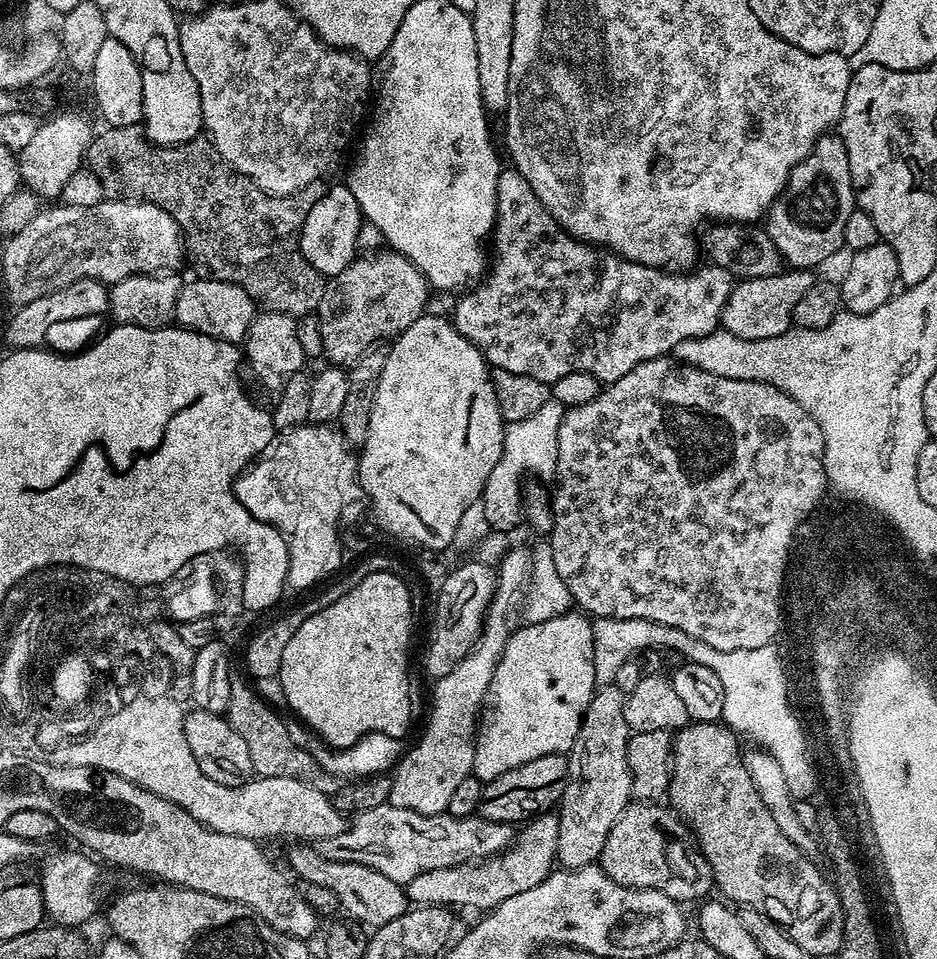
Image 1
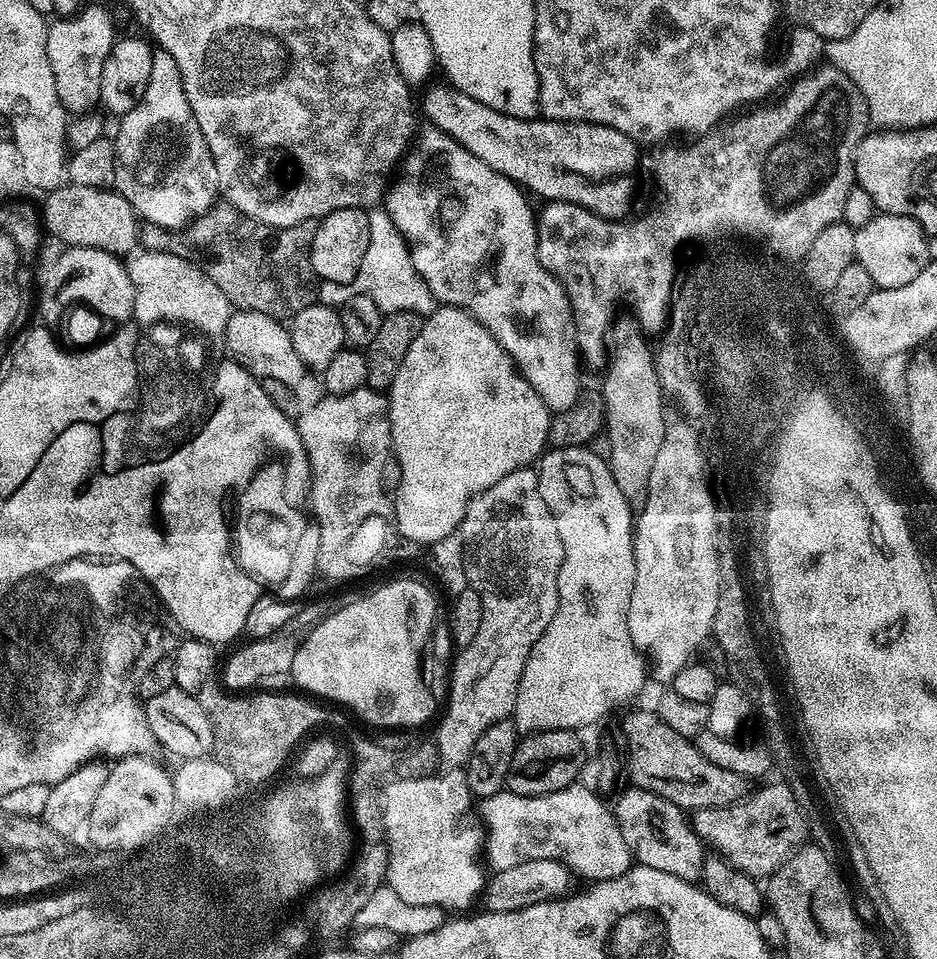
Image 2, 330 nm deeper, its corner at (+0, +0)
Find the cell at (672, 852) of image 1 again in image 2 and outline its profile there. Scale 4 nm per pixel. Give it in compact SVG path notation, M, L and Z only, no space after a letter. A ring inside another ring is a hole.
M787 783L768 784L744 797L743 801L730 806L718 806L717 808L698 808L691 813L690 823L692 829L698 834L698 838L715 855L721 856L727 864L742 870L747 876L767 878L776 873L775 865L783 859L784 852L795 852L805 843L809 835L808 821L800 819L795 801L789 795Z

